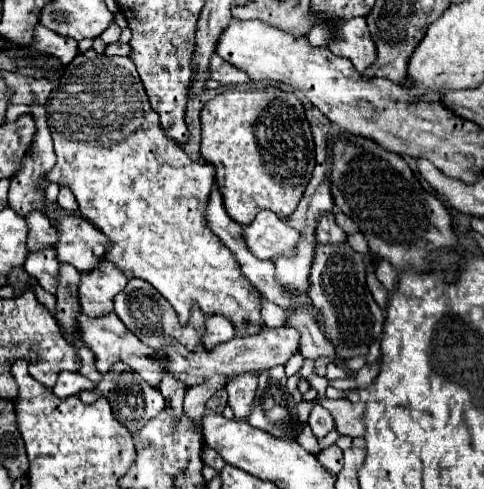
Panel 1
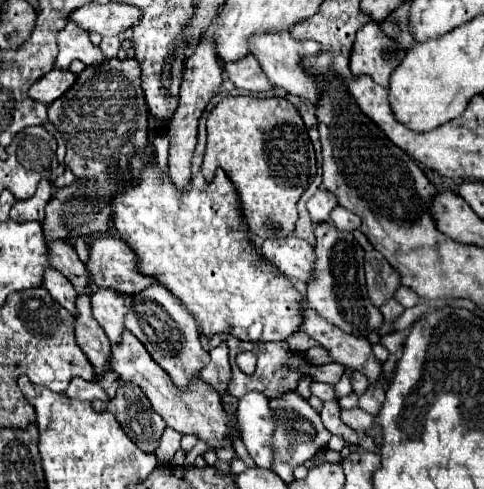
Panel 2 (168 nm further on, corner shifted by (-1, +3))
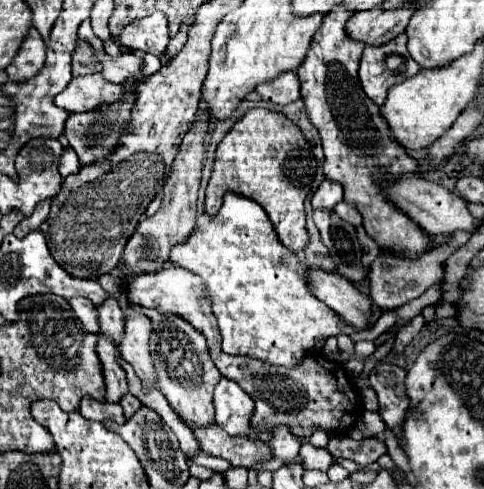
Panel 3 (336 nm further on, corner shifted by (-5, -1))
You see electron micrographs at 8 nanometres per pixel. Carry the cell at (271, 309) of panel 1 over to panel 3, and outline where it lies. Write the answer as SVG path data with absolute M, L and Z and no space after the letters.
M313 429L313 433L305 438L305 440L317 448L326 448L330 437L328 433L323 430Z

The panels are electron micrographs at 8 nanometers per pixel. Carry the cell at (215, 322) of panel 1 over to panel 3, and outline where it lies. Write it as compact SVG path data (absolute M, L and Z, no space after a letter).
M221 378L213 392L215 404L215 422L227 434L249 434L249 418L253 412L253 400L245 390L229 380Z

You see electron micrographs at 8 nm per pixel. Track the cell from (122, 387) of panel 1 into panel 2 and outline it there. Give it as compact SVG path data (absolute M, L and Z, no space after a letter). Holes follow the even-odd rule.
M121 392L117 394L117 398L113 398L111 402L101 402L95 400L93 402L93 410L97 412L111 412L117 422L121 424L121 428L125 430L125 434L147 454L155 454L155 450L159 448L159 438L163 434L163 430L167 428L165 420L149 406L143 404L145 400L137 400L137 402L129 402ZM157 428L159 430L149 430Z

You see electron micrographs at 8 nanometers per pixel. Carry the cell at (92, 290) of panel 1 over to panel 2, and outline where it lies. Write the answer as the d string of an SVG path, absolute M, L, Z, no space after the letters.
M99 288L93 294L91 304L93 316L103 326L111 344L121 342L121 334L125 330L125 314L131 310L131 296Z

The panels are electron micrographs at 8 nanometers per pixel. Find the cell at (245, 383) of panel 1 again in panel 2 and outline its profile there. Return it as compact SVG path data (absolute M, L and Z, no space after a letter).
M249 392L239 400L239 408L237 408L237 422L239 422L239 430L241 430L241 438L243 444L247 448L247 452L251 454L251 458L255 460L255 464L259 468L271 470L273 466L273 432L275 432L275 414L269 408L269 400L259 394L259 392Z

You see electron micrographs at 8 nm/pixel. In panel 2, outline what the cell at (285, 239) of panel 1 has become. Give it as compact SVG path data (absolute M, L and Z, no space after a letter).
M293 234L281 238L267 238L261 246L261 254L295 282L307 284L309 278L313 278L315 250L309 242Z

